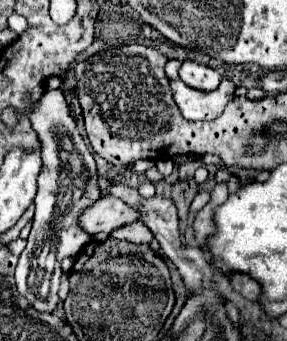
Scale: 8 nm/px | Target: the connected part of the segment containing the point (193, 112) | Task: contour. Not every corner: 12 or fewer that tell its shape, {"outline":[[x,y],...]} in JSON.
{"outline":[[223,78],[213,92],[197,92],[171,80],[187,120],[215,120],[235,98],[237,86]]}

